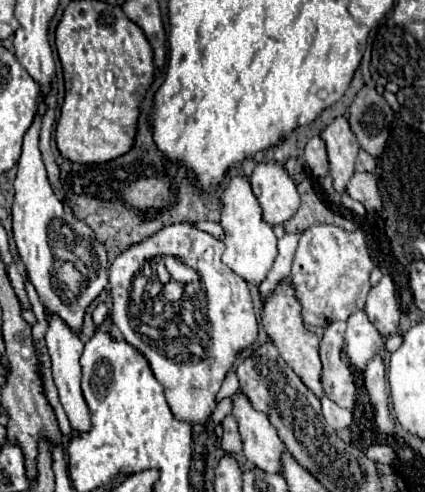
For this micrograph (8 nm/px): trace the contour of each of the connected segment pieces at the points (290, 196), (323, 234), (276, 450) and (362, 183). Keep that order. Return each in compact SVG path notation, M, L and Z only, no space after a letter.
M276 161L256 165L250 183L268 225L284 225L298 211L300 197L296 185Z
M314 225L300 235L292 263L294 295L302 307L300 315L306 327L324 327L332 321L346 321L352 311L364 309L370 291L370 271L374 263L362 231L344 231L336 225Z
M242 393L234 395L232 415L240 427L246 459L266 473L282 473L280 457L284 453L284 443L268 417L256 411Z
M354 173L346 191L352 199L360 201L366 207L366 211L380 211L382 199L378 193L376 177L372 173Z

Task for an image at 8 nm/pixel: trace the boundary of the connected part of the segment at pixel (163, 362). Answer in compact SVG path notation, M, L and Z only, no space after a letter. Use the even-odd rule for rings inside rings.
M176 223L122 251L114 259L108 275L114 325L124 339L148 359L154 377L166 387L166 401L174 417L190 425L208 425L216 407L216 393L226 373L236 357L258 339L258 321L248 285L222 263L222 253L222 241L198 231L190 223ZM164 255L172 255L200 273L200 283L206 293L204 313L184 311L182 283L174 279L166 285L160 283L156 265Z

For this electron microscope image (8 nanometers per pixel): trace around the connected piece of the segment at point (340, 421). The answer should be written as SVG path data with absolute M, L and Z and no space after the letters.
M326 395L322 397L322 413L324 419L334 427L334 429L344 429L352 423L352 413L344 407L338 407L336 403L332 403L332 399L328 399Z

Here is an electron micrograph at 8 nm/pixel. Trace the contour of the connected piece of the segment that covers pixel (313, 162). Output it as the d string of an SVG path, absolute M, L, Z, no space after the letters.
M312 137L306 143L306 163L312 169L316 177L326 177L328 175L328 157L326 157L326 145L320 137Z

